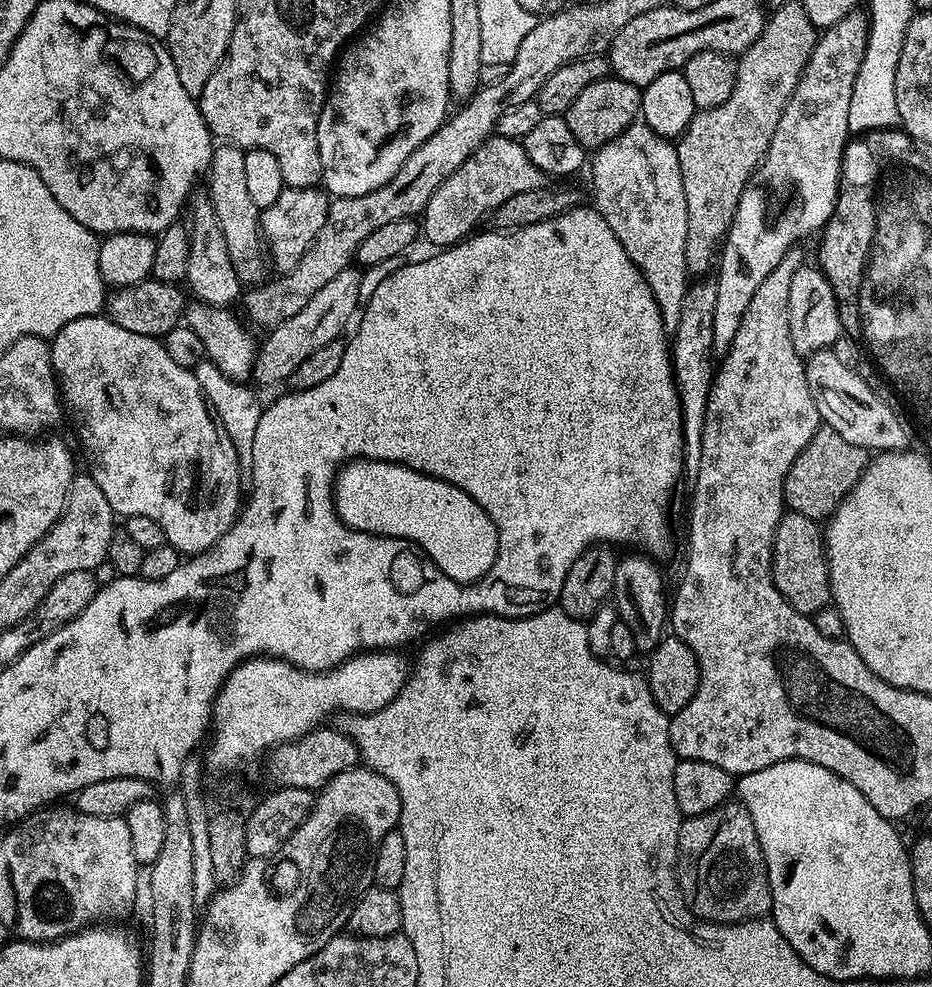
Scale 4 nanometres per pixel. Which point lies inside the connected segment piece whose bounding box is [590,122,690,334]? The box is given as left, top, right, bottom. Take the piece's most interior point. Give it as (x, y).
(637, 183)

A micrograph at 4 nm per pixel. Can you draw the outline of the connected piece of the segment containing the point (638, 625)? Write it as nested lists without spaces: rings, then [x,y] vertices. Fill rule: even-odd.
[[[633,552],[619,557],[615,566],[614,586],[612,587],[612,604],[617,619],[626,622],[634,634],[637,651],[650,652],[663,637],[668,620],[668,604],[664,602],[664,582],[662,576],[649,555]]]

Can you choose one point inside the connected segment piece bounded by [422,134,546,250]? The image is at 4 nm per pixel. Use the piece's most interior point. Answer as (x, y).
(499, 168)

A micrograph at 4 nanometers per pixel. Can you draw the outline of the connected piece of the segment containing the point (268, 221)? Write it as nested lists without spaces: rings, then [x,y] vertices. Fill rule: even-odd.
[[[284,187],[278,194],[274,206],[263,209],[260,214],[260,231],[264,234],[264,242],[270,253],[270,264],[283,274],[294,270],[298,262],[302,262],[302,254],[318,238],[318,230],[322,230],[322,222],[326,222],[330,196],[323,187],[290,188]]]

